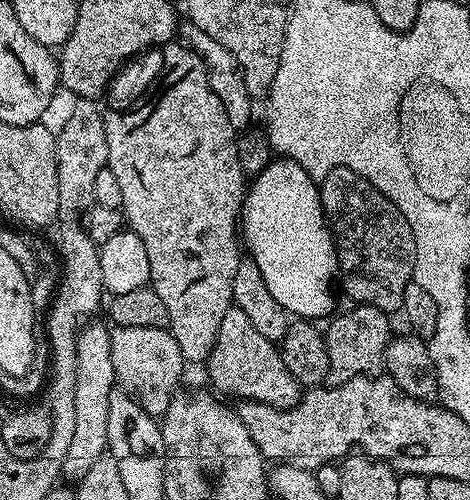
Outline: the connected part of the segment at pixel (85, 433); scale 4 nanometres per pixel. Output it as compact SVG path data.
M90 321L82 326L77 337L77 371L75 372L75 436L67 448L67 460L63 460L62 475L70 483L80 482L88 470L109 449L107 440L107 408L115 390L115 379L111 368L110 327L104 321Z

